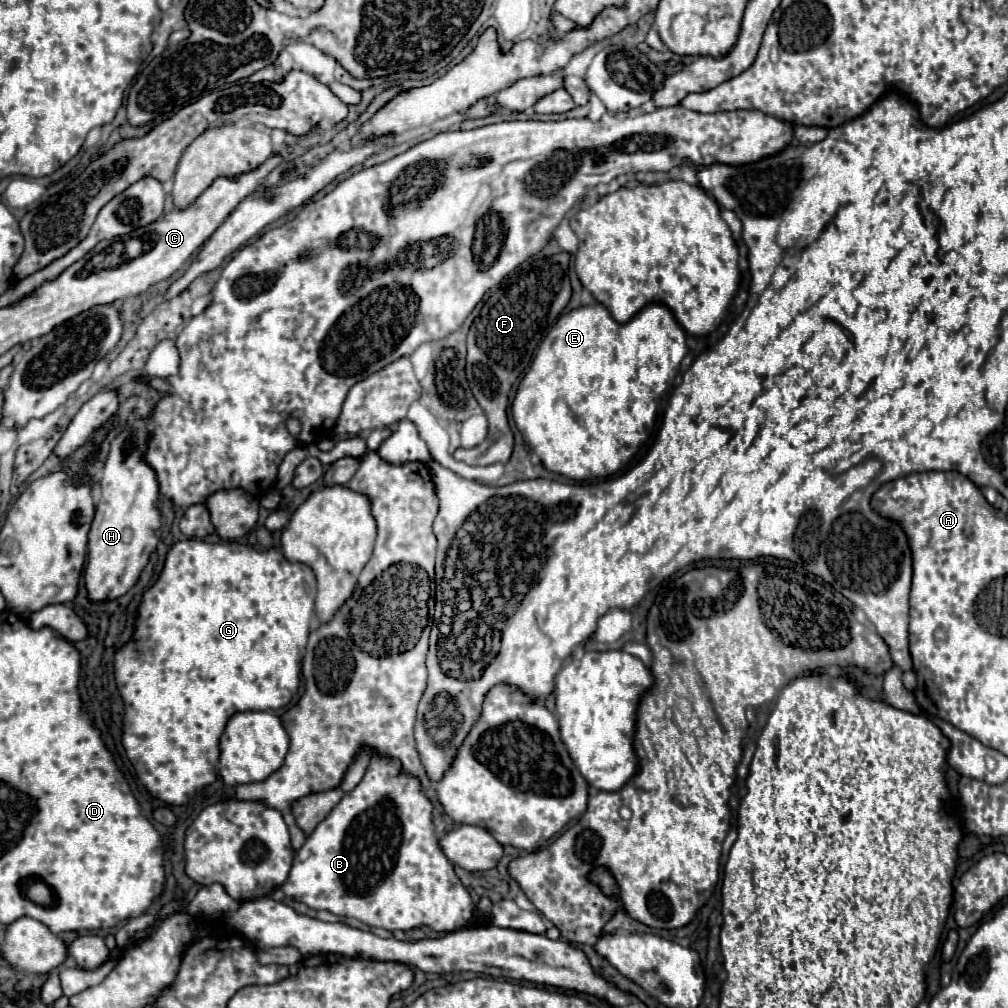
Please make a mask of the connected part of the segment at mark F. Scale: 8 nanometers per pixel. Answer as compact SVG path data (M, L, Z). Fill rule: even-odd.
M559 252L555 256L529 258L499 284L499 288L483 304L481 314L473 320L473 326L467 334L467 380L473 396L477 398L485 414L475 414L463 422L461 428L463 448L455 450L453 454L455 460L463 460L467 464L477 462L487 464L495 460L501 460L505 464L509 460L513 450L513 434L505 412L509 392L513 382L525 372L525 366L531 364L531 358L535 356L535 350L545 338L545 334L555 326L559 314L569 304L571 284L567 270L569 270L567 252Z

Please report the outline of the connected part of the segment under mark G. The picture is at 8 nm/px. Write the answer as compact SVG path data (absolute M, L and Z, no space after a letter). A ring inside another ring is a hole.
M187 538L171 546L165 556L163 570L157 582L143 594L141 604L137 608L135 628L129 638L117 652L115 652L115 674L117 674L117 688L124 701L125 712L123 720L123 746L127 748L127 756L137 770L137 778L141 784L151 792L151 796L159 798L165 804L181 806L191 796L195 796L205 786L217 780L217 762L219 762L219 740L225 732L225 726L231 716L237 712L247 710L279 710L285 708L299 690L299 674L301 662L305 656L307 636L309 636L309 622L315 604L315 574L305 564L291 564L279 550L257 552L245 544L237 542L205 542Z

